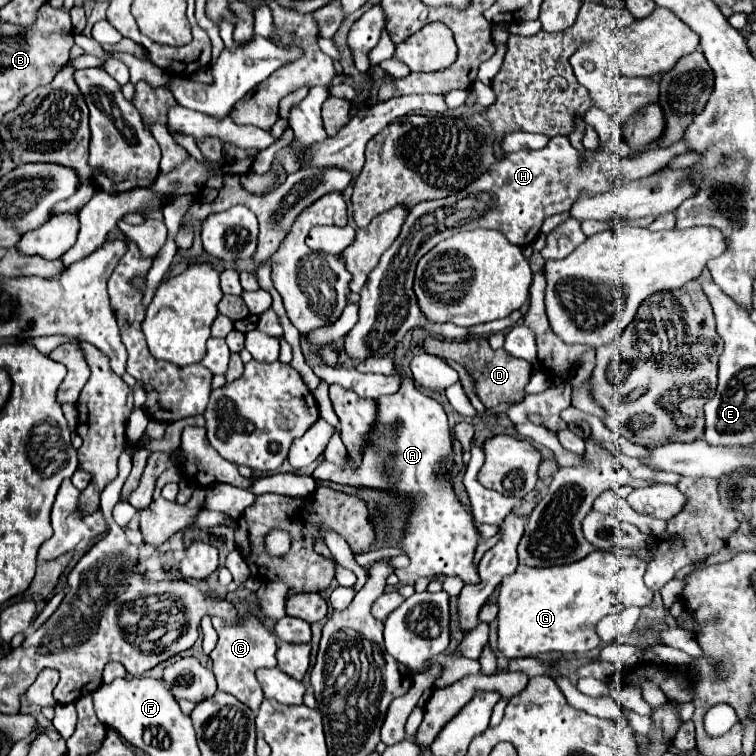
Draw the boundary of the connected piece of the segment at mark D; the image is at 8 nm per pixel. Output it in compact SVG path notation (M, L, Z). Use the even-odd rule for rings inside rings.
M484 336L468 338L464 342L442 342L442 340L436 340L436 338L428 338L424 342L424 350L428 354L440 356L440 358L452 358L458 364L462 364L470 372L470 376L476 380L476 394L480 396L480 400L486 408L498 406L502 402L518 404L526 396L524 388L526 388L526 384L530 382L530 376L532 376L530 362L510 356L504 348L492 350Z

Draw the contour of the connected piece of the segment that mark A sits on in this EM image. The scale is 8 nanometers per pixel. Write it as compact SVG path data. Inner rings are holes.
M404 378L404 386L388 398L378 398L376 406L376 424L372 432L368 432L368 440L364 440L368 444L364 444L360 466L354 464L350 456L342 466L324 460L312 476L340 486L376 488L410 498L408 526L398 542L400 550L410 558L410 564L396 570L400 582L414 582L418 578L436 580L436 576L442 574L458 576L464 584L478 584L480 576L474 566L474 552L480 534L472 514L460 504L450 474L442 470L442 464L446 458L452 458L454 452L452 430L448 428L442 404L418 390L412 378Z

